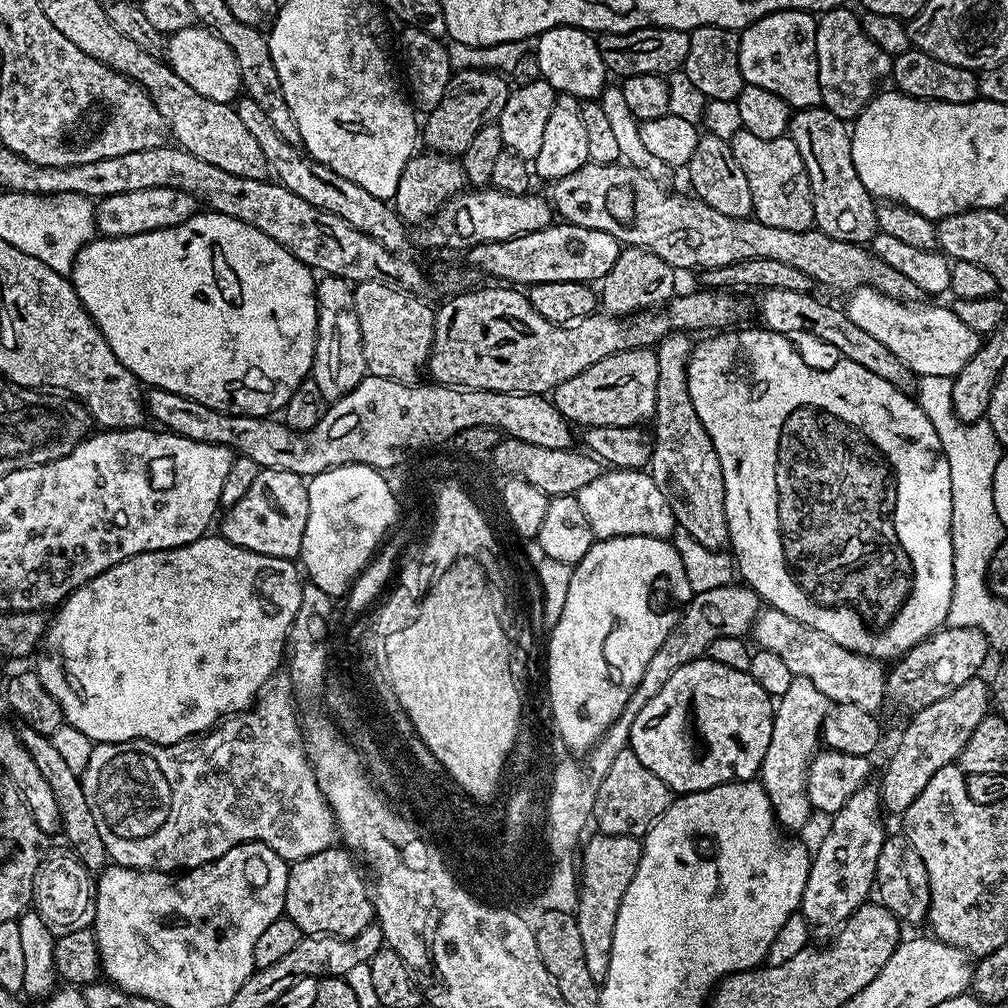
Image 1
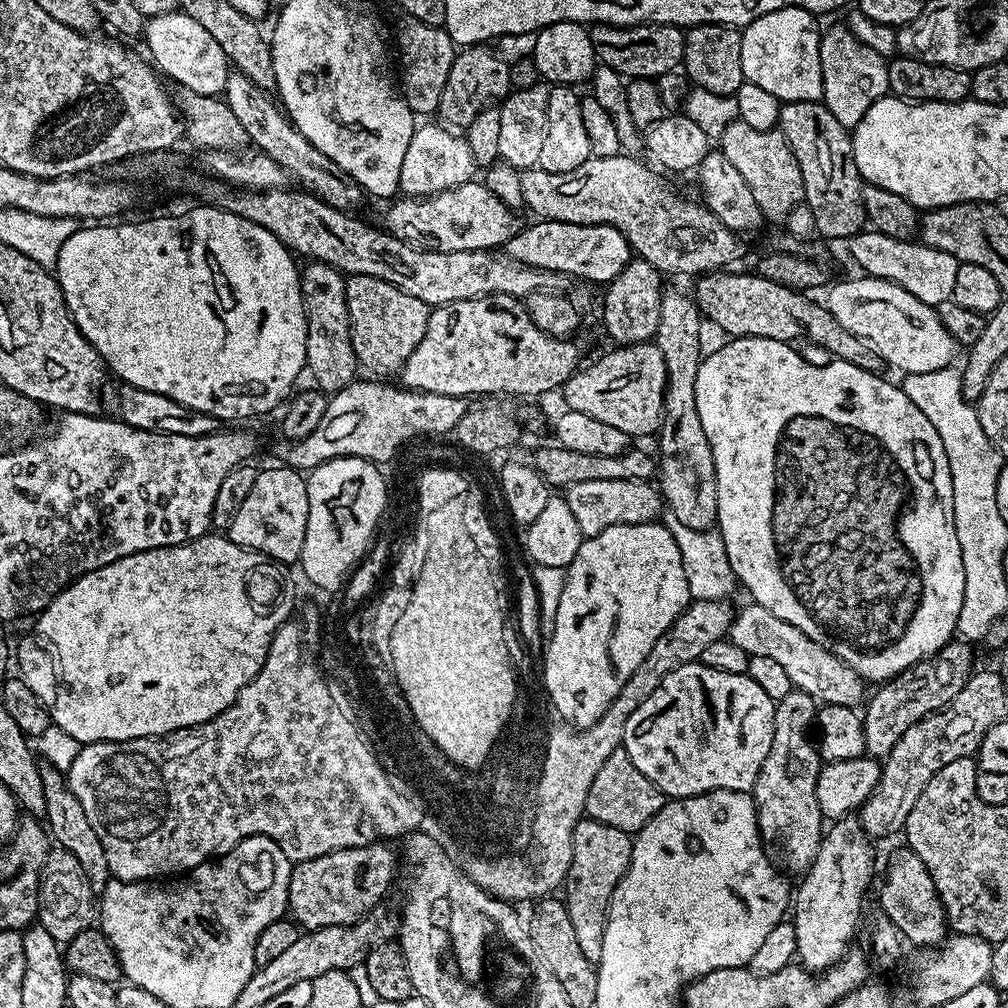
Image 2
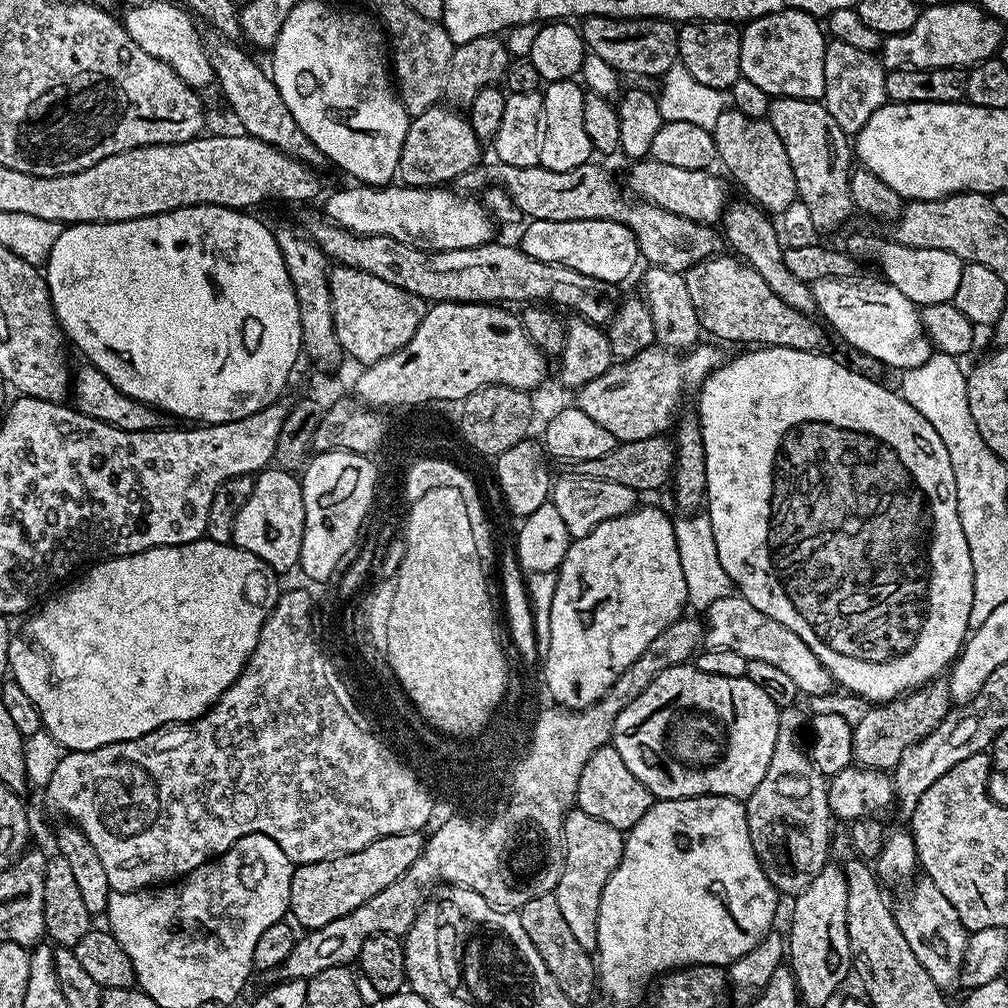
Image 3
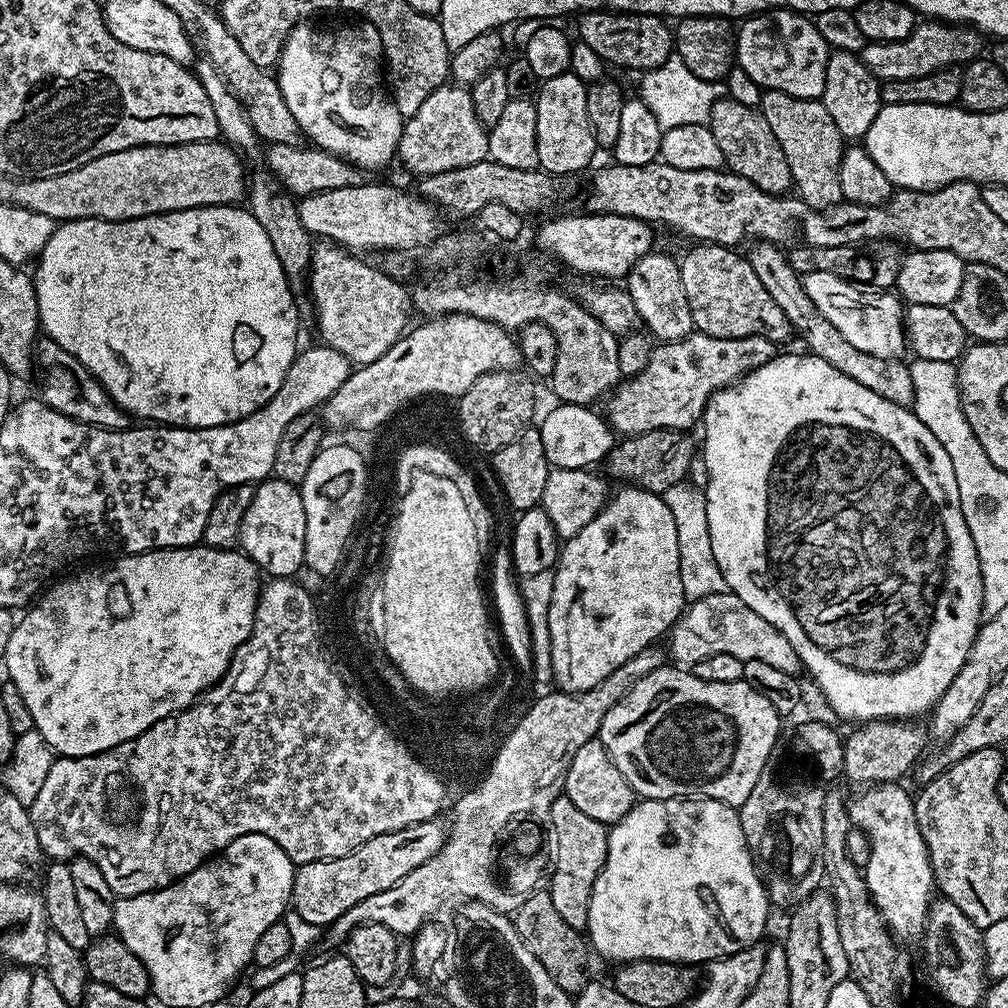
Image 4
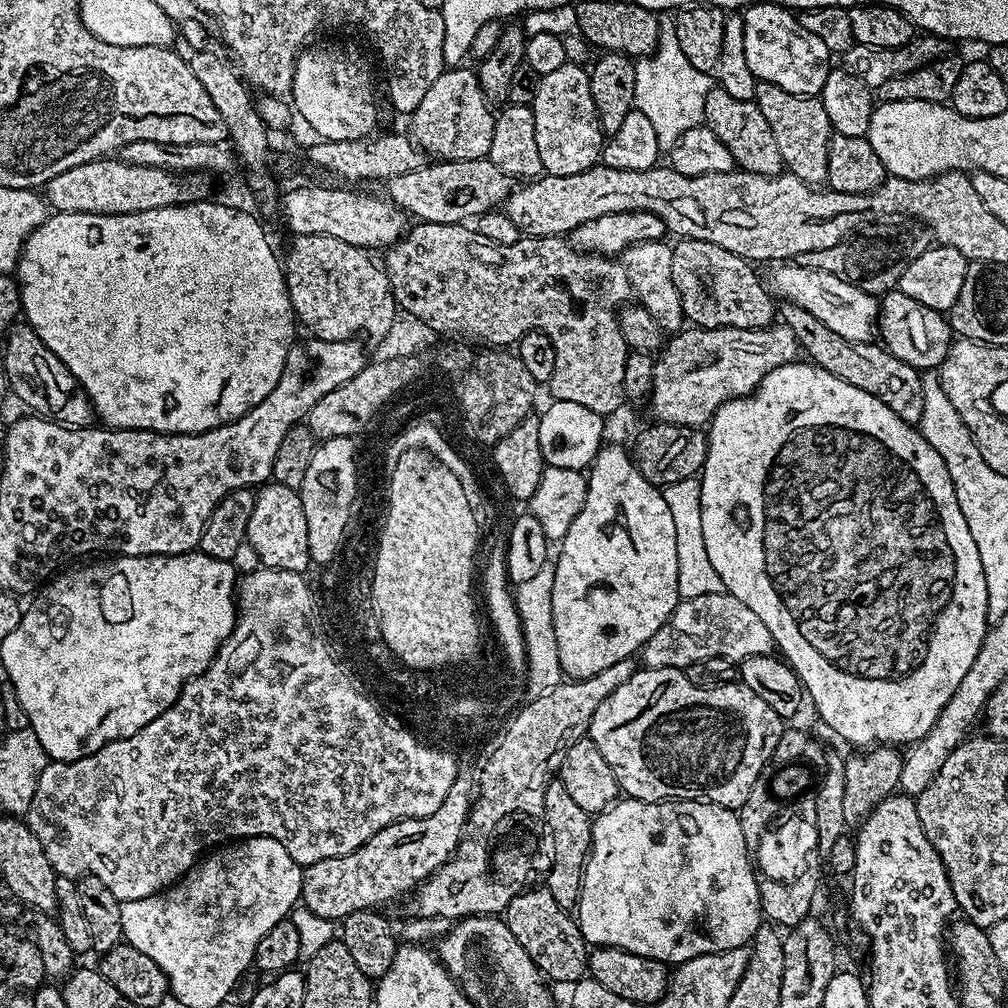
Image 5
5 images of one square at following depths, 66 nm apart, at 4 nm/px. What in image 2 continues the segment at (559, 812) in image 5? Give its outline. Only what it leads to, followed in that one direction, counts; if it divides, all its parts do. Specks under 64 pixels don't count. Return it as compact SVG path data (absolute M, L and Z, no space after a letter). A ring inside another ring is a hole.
M583 818L573 828L573 862L566 879L566 903L582 954L586 954L586 958L590 958L595 965L602 958L602 940L606 938L610 898L630 866L632 842L633 837L629 833L597 820Z

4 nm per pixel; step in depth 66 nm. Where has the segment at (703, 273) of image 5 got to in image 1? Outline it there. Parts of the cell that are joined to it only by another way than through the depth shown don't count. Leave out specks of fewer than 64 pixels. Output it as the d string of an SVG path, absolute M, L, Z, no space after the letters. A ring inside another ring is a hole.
M763 289L760 296L760 320L759 323L771 332L781 332L783 336L795 337L795 332L809 332L816 340L837 348L843 359L850 362L858 362L858 366L866 366L870 374L878 374L878 378L886 378L899 392L911 393L914 388L914 374L878 338L874 338L862 326L850 322L847 311L843 307L835 308L824 300L819 300L812 292L799 292L798 290L770 290Z

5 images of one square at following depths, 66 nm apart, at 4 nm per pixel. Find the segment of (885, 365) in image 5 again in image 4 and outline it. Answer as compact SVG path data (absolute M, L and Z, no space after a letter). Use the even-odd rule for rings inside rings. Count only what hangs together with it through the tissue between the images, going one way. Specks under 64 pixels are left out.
M756 242L751 246L753 248L747 249L746 255L750 266L754 266L754 274L758 274L770 298L778 302L778 307L782 309L782 314L786 314L793 333L797 337L800 335L801 342L808 347L805 349L811 355L822 358L822 362L830 362L834 370L842 370L846 378L854 378L854 382L866 386L866 390L874 390L874 394L882 394L882 398L895 404L911 405L914 398L914 382L910 382L907 363L871 356L866 354L866 350L858 350L858 346L846 342L846 338L842 338L842 333L828 319L822 318L822 314L818 314L818 306L810 302L810 296L806 294L801 275L788 264L785 249L780 249L783 247L776 242Z

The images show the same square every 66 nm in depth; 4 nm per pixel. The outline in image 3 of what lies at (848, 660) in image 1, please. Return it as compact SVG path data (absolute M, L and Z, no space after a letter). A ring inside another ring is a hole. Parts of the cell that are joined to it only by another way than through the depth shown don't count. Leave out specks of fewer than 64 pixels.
M733 594L726 598L720 598L706 609L706 627L703 643L710 648L722 650L734 650L734 654L742 654L746 659L758 662L770 662L770 666L778 666L790 679L793 680L797 693L808 696L824 696L831 688L834 681L830 670L818 662L818 658L794 630L786 630L782 622L774 622L762 610L750 606L746 598L739 594Z

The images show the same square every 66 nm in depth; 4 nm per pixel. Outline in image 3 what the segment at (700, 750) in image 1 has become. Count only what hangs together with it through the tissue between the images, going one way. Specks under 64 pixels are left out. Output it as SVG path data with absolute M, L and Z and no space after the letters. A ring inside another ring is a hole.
M687 662L663 670L634 701L614 718L612 747L622 754L630 774L659 800L681 800L691 796L729 796L741 802L766 778L770 754L778 738L780 709L747 676L718 678L702 674L695 663Z

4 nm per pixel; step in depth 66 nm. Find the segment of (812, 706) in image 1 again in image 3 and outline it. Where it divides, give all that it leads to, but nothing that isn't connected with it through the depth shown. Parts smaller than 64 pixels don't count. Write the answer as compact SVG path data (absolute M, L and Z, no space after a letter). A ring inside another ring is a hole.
M796 706L780 709L778 738L774 754L770 754L770 766L766 766L766 778L758 782L744 804L754 854L777 893L785 892L788 898L806 890L829 863L828 823L834 820L828 805L828 780L814 766L811 755L800 749L798 709Z

